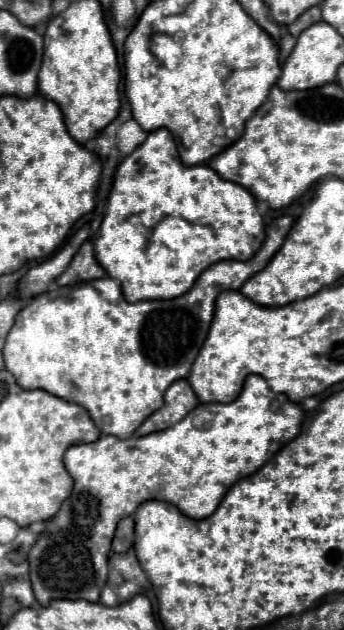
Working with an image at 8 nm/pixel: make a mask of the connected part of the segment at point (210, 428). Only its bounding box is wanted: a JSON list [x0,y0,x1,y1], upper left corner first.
[29,375,303,607]

